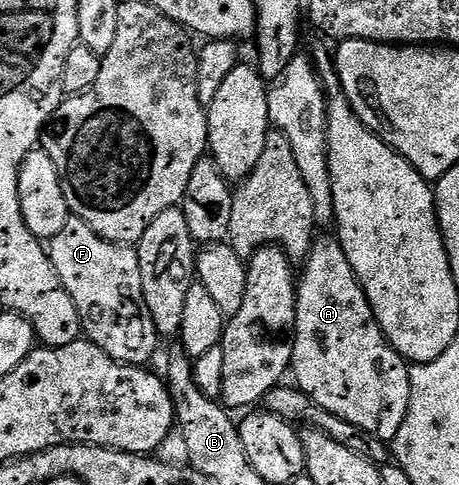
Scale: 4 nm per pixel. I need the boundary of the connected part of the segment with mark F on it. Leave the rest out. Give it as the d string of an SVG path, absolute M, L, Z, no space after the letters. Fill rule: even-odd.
M77 216L67 218L65 227L57 231L57 235L49 242L51 262L73 303L77 307L77 315L86 340L94 341L101 351L105 351L114 361L122 361L125 365L148 364L147 360L159 349L161 338L153 321L149 307L143 301L143 284L141 283L141 263L138 248L129 245L118 245L93 231L89 223Z

